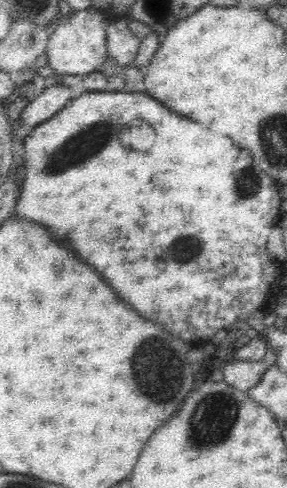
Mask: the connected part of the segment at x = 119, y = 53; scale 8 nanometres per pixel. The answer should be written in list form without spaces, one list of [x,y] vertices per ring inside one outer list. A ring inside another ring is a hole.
[[[129,17],[113,20],[106,30],[108,56],[124,67],[131,65],[140,47],[139,39],[127,26],[129,21]]]

